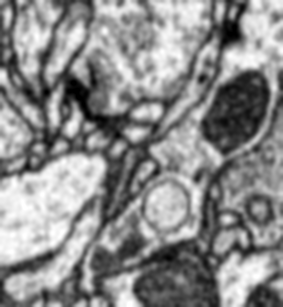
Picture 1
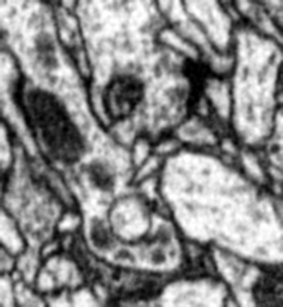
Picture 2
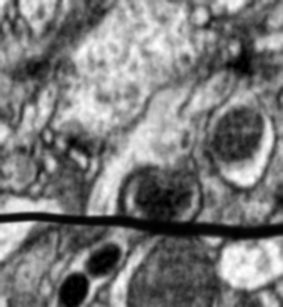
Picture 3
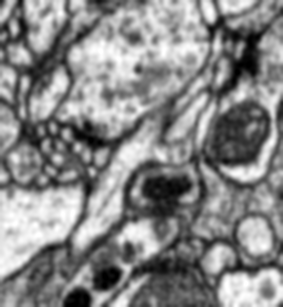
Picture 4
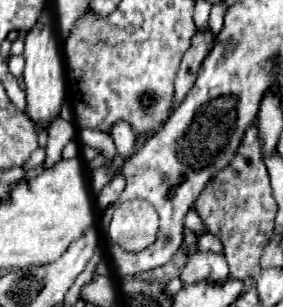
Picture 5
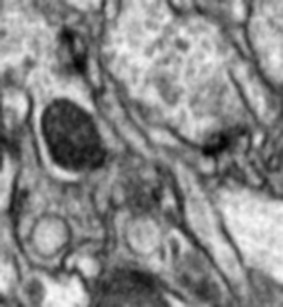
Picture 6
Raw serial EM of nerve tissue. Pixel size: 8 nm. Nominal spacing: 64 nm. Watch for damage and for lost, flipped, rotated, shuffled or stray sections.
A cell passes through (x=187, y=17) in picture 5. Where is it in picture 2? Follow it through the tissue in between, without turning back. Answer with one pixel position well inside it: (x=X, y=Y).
(x=137, y=85)

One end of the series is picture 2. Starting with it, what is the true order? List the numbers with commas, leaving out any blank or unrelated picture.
2, 5, 1, 6, 4, 3

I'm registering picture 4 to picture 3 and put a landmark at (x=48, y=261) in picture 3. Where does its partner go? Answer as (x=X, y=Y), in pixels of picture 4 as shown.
(x=51, y=278)

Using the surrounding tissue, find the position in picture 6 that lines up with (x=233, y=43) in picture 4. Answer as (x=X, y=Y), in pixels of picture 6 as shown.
(x=82, y=44)

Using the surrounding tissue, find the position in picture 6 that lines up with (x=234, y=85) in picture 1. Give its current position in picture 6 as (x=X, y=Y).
(x=77, y=113)

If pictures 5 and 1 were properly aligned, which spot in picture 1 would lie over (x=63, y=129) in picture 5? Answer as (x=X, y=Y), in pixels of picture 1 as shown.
(x=59, y=123)

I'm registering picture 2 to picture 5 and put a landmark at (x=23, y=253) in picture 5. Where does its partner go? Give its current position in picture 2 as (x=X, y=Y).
(x=275, y=257)

